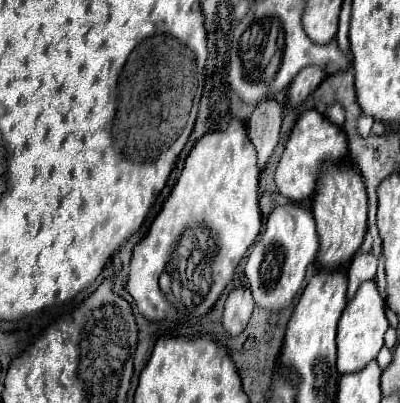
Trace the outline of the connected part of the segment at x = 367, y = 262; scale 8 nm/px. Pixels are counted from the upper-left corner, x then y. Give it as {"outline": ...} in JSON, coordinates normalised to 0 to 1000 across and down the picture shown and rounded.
{"outline":[[[898,625],[873,670],[868,670],[868,695],[873,695],[873,715],[868,715],[868,739],[878,744],[893,725],[893,715],[918,700],[918,695],[933,695],[938,690],[938,670],[943,670],[943,640],[933,630],[913,630],[913,625]]]}

